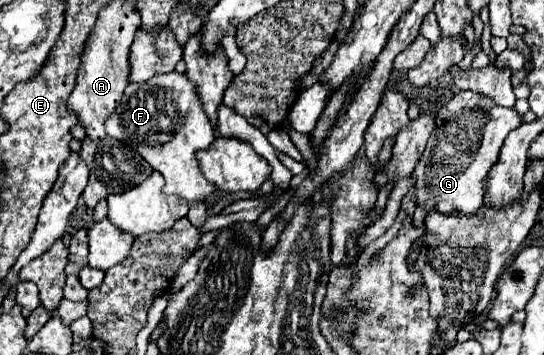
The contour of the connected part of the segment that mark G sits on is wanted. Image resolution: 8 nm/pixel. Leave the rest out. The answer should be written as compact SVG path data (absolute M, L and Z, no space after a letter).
M456 93L438 109L436 129L430 133L426 151L414 169L416 205L420 205L426 213L442 213L446 217L458 213L470 215L480 209L484 197L484 179L498 161L504 139L510 131L520 127L520 123L522 119L516 109L500 107L480 93Z

